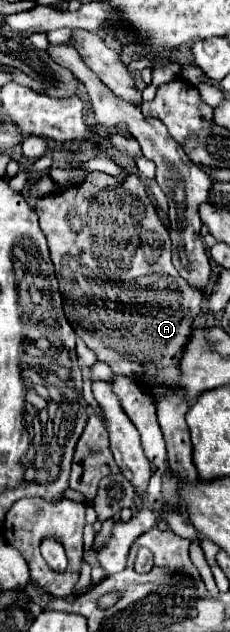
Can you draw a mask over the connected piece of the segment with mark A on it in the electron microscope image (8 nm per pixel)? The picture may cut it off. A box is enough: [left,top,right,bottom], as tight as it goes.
[36,175,204,385]

